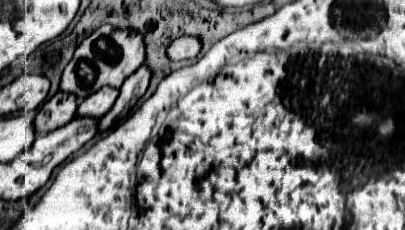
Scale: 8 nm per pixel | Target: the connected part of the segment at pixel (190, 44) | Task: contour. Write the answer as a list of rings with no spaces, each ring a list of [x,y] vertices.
[[[179,37],[167,47],[167,59],[169,61],[195,59],[199,49],[201,49],[201,43],[197,37]]]

